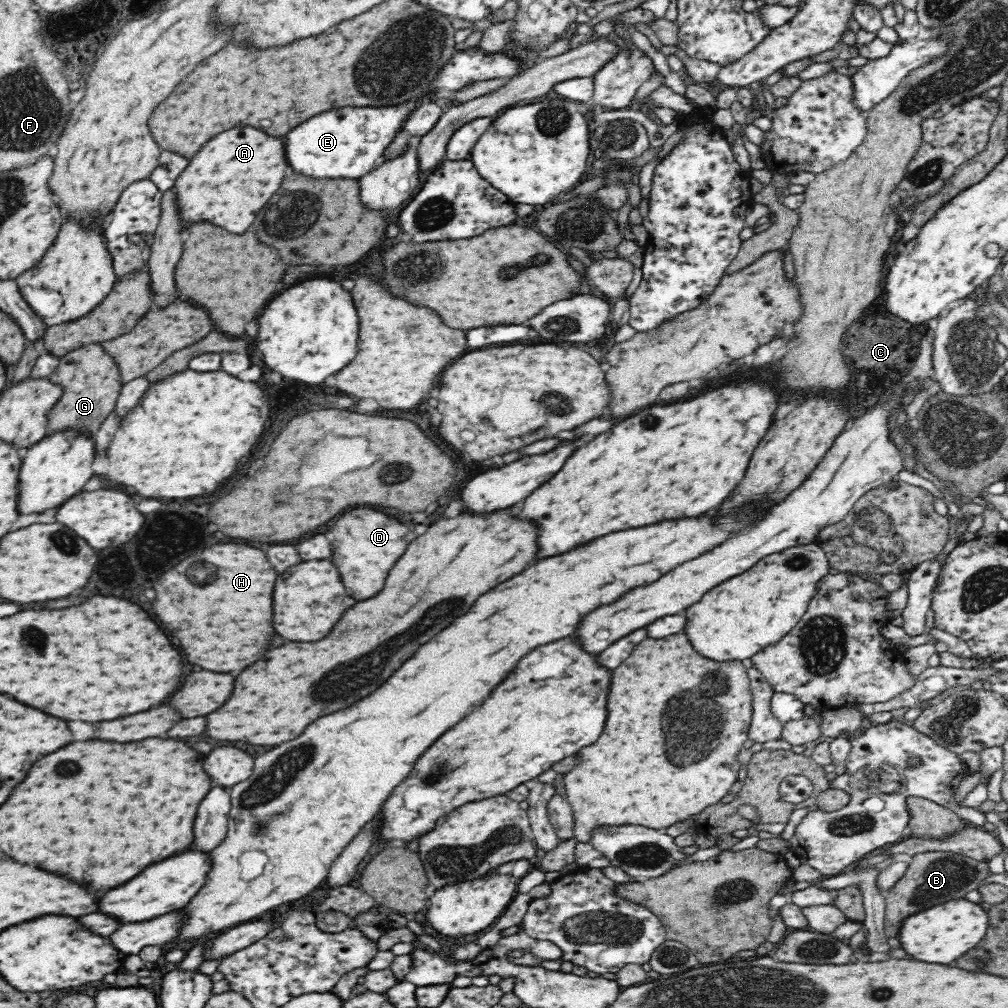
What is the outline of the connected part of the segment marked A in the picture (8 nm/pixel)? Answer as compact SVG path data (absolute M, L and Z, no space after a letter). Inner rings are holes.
M250 126L220 132L204 144L176 179L173 189L181 216L186 224L206 220L228 232L242 234L252 226L258 210L276 194L288 168L280 136L268 136Z

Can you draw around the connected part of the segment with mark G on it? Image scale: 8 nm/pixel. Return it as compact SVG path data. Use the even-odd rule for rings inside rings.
M100 342L84 344L59 357L59 365L48 377L64 389L62 400L48 411L48 433L75 428L79 432L94 436L104 419L115 410L123 385L116 361L104 350Z

